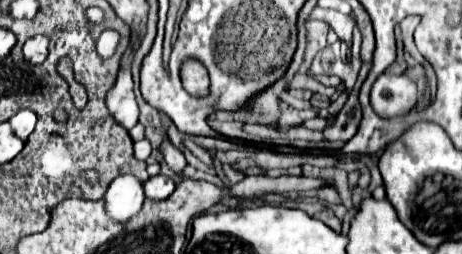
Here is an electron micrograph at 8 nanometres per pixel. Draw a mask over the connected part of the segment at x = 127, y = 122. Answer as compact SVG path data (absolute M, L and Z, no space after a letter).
M127 52L121 60L121 70L117 82L107 92L107 108L111 116L125 128L131 130L139 120L139 107L133 92L133 78L131 78L131 58L133 52Z

